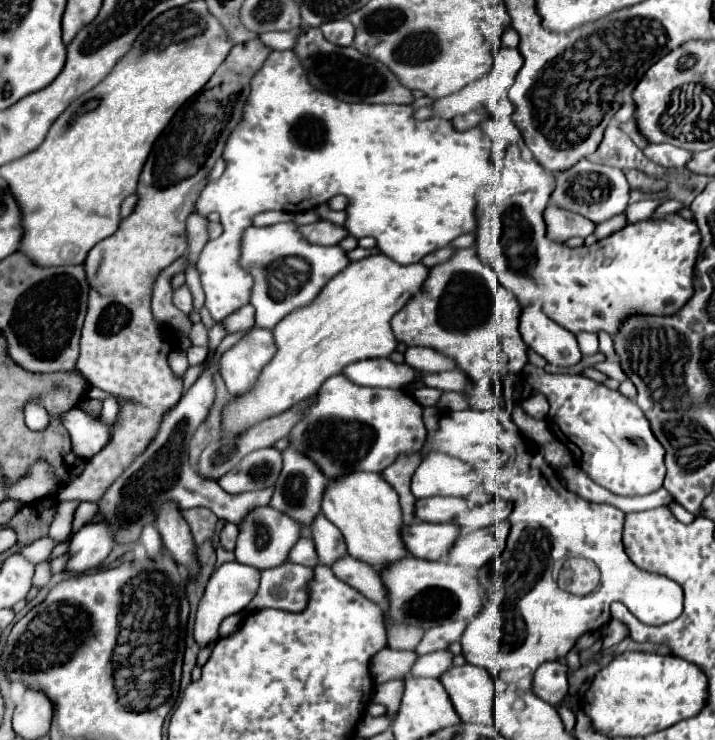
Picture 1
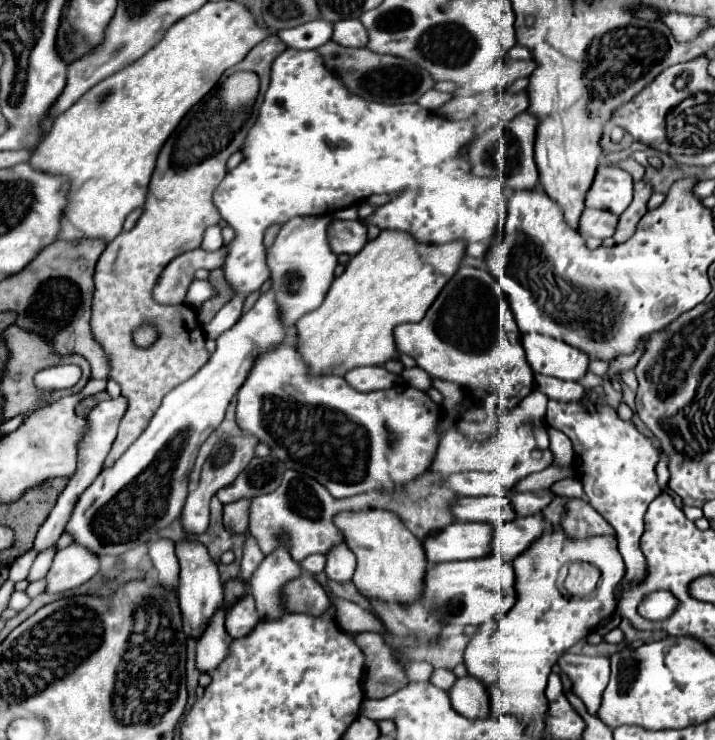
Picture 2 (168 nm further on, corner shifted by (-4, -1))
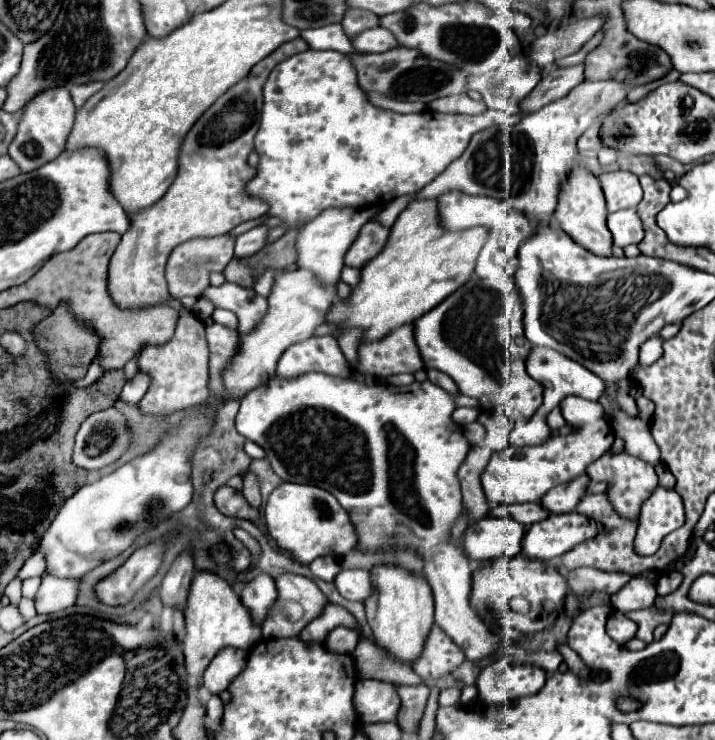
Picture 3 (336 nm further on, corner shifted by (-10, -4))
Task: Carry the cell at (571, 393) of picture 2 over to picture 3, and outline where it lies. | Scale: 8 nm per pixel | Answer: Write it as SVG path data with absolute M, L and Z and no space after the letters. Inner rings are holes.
M570 396L562 400L560 410L564 414L566 424L574 428L570 436L558 436L548 438L540 446L530 446L526 454L508 456L506 452L496 452L492 460L488 462L484 474L482 474L482 488L492 504L518 504L518 502L540 502L540 498L554 486L566 484L580 474L586 472L586 468L598 460L604 452L610 450L614 442L614 428L604 418L604 408L598 402L590 402L584 398Z

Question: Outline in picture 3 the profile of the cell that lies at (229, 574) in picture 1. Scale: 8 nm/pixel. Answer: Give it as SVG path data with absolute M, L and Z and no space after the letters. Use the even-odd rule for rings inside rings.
M224 648L204 672L204 686L212 694L228 690L232 680L246 668L246 662L248 662L248 652L236 648Z

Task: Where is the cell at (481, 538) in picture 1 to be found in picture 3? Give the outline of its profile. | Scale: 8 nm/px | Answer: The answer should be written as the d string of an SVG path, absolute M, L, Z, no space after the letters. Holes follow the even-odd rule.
M580 512L550 514L546 520L528 528L522 544L522 554L550 562L574 546L596 538L600 532L602 526Z

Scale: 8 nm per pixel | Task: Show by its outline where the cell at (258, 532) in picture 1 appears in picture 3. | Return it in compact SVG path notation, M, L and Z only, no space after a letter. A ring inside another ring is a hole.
M282 574L276 578L276 586L278 586L278 600L260 628L264 640L298 636L304 626L308 626L314 618L318 618L324 612L324 606L328 604L328 598L310 578L304 578L298 574Z

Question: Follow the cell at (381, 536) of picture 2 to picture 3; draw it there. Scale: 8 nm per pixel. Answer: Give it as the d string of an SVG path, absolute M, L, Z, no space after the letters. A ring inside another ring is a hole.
M378 566L370 572L370 580L374 586L374 594L366 602L366 616L368 616L368 624L372 628L374 642L378 648L386 650L394 660L412 666L414 660L420 658L420 654L424 650L424 642L428 638L428 632L434 626L434 600L432 600L428 582L424 580L422 574L418 574L418 576L408 574L406 570L402 570L398 566Z

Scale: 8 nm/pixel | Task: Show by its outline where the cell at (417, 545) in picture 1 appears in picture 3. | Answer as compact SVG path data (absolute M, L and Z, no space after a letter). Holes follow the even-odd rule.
M486 516L474 522L462 540L462 548L470 560L496 560L502 556L516 556L522 550L526 526L516 520Z

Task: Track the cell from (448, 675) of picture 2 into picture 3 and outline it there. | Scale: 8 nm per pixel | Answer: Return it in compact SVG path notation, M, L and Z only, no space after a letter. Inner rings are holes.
M446 688L440 692L440 706L456 706L460 700L460 690L458 688Z

